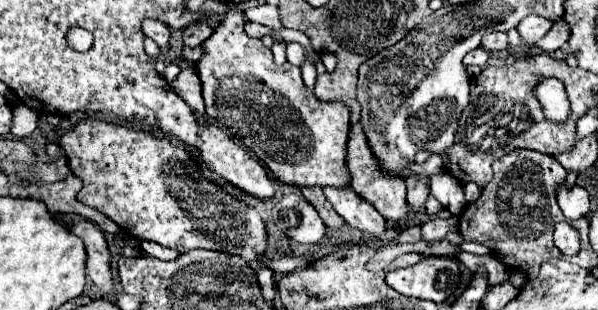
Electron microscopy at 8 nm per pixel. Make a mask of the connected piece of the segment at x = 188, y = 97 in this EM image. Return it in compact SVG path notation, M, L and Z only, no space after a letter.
M182 70L176 80L172 82L172 88L174 92L186 100L186 104L198 112L204 112L204 100L202 100L202 84L200 84L200 78L196 74L196 70Z

